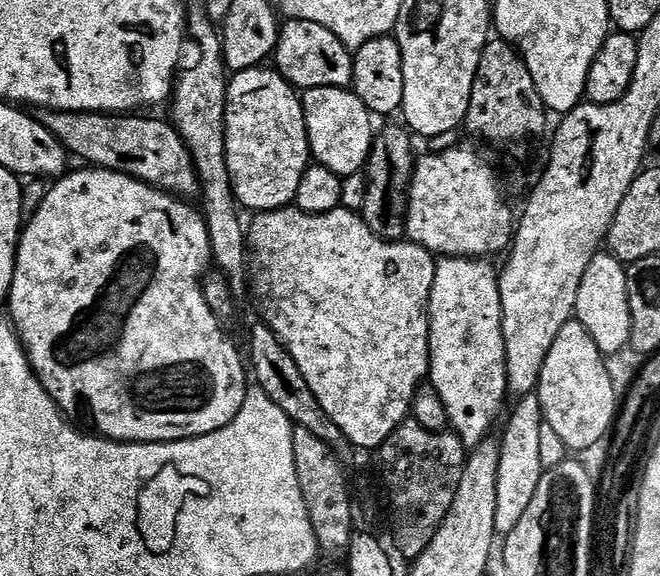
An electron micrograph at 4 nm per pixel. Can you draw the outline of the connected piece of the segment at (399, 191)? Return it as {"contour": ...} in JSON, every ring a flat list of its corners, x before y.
{"contour":[[403,123,388,124,372,137,372,153,366,165,367,184,362,219,375,236,383,240,405,239,404,220,408,217,408,190,412,187,413,137]]}

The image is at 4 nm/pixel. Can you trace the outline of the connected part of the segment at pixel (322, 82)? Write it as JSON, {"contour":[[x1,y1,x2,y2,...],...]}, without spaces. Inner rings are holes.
{"contour":[[285,19,280,24,280,37,276,40,274,53,275,71,279,72,293,88,307,90,309,88,348,88,352,82,353,53,326,26,318,26,318,22]]}

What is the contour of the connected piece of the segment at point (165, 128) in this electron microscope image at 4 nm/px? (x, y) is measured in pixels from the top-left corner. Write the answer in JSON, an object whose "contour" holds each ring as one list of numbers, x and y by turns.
{"contour":[[48,110,43,113,42,123,46,126,46,130,50,130,50,134,54,134,54,138,65,152,71,154,75,159,77,156,85,165,122,172,136,180,146,182,152,188,160,188,164,192,170,192,181,198,191,197,191,192,197,191,198,181,196,167,192,165,192,155,188,152,188,147,184,145,184,139,167,119,151,120,148,114,53,112]]}

